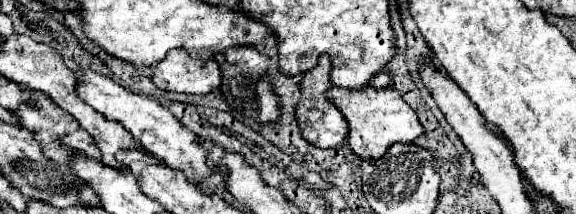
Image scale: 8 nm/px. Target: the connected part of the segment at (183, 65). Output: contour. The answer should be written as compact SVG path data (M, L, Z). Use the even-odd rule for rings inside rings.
M179 50L167 52L167 56L153 66L151 80L161 90L181 94L209 94L221 84L215 60L197 60Z

